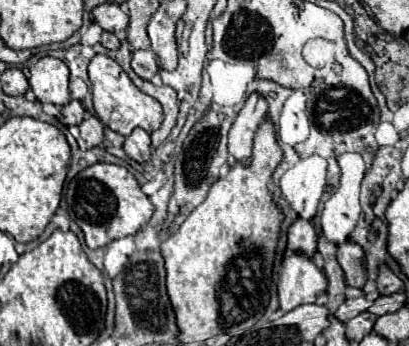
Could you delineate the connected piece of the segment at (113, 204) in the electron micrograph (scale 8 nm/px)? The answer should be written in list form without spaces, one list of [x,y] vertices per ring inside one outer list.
[[[97,162],[81,170],[67,186],[67,210],[73,222],[83,230],[85,242],[89,248],[103,248],[109,242],[137,234],[151,218],[153,204],[143,194],[135,176],[119,164]]]

